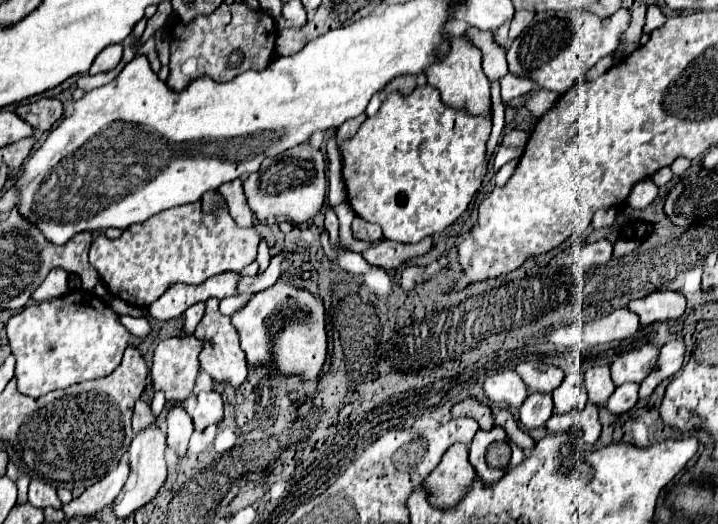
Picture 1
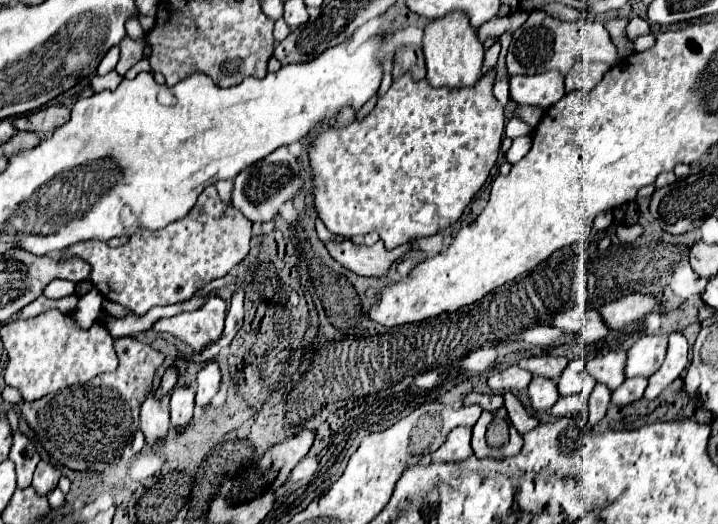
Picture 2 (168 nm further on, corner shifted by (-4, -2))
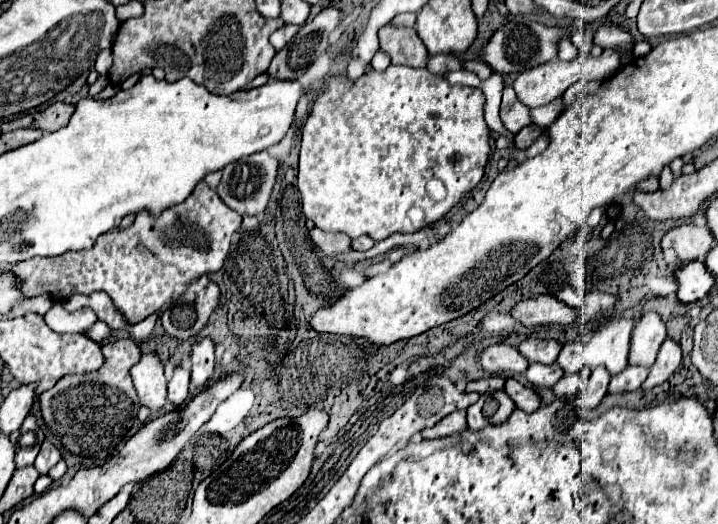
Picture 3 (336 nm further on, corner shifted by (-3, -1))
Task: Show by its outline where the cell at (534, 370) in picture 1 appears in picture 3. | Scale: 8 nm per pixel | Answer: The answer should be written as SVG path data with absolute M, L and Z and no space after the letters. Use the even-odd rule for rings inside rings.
M525 339L519 345L519 351L527 357L529 363L551 365L557 361L557 353L561 351L561 343L555 339Z

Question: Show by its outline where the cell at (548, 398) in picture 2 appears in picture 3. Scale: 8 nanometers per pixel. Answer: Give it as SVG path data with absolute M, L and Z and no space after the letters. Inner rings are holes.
M531 363L525 371L527 381L533 387L553 387L559 377L563 377L563 369L553 363L553 365L543 365L543 363Z

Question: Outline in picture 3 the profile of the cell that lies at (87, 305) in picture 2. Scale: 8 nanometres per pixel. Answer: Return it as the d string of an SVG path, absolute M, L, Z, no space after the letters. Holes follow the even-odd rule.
M55 303L43 315L43 319L57 333L83 333L85 329L89 329L97 321L97 317L91 309L81 309L81 311L69 313L69 311L63 309L61 303Z

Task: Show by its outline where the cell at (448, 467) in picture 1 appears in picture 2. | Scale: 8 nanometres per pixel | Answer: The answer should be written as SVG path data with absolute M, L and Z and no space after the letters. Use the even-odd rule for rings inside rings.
M460 426L458 430L452 430L448 434L448 440L432 454L432 462L462 462L470 458L472 446L470 446L472 430L466 426Z

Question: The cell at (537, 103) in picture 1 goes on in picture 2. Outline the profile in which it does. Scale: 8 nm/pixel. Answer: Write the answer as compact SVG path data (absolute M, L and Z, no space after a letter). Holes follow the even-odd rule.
M496 80L496 84L494 84L494 96L498 98L498 102L500 102L502 106L506 106L506 104L510 102L509 85L507 81Z

